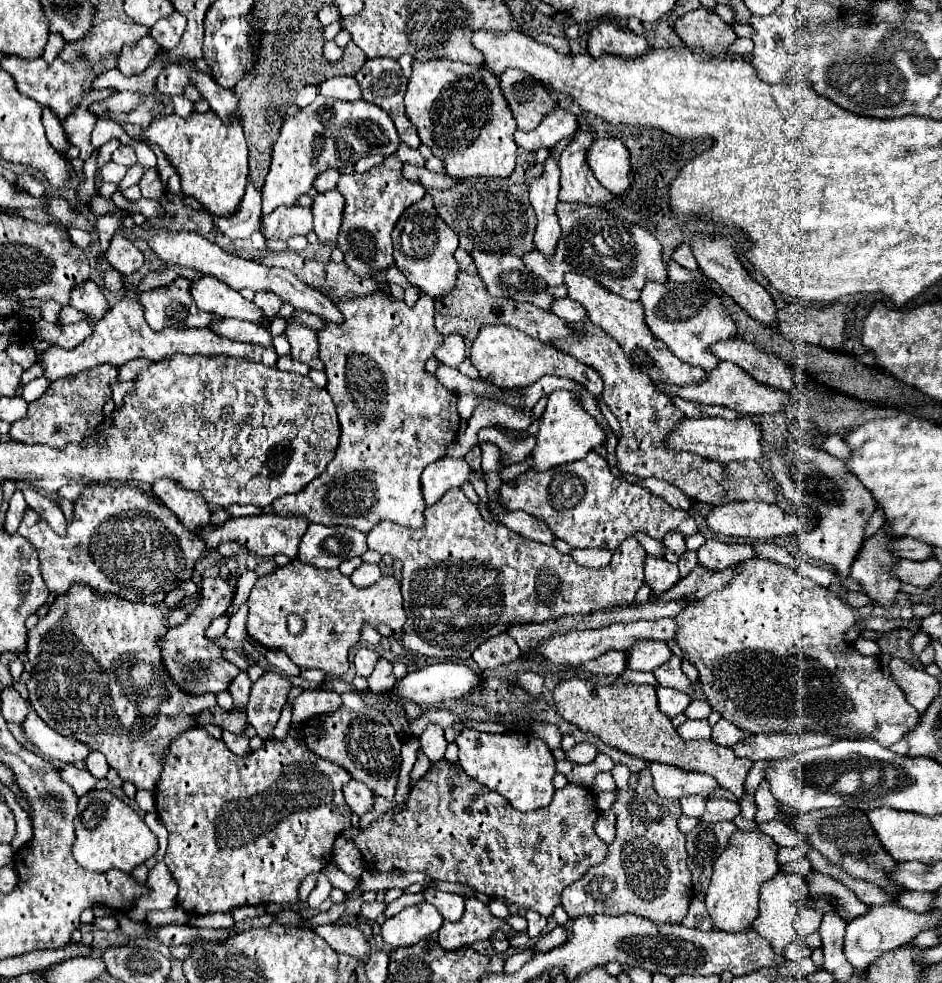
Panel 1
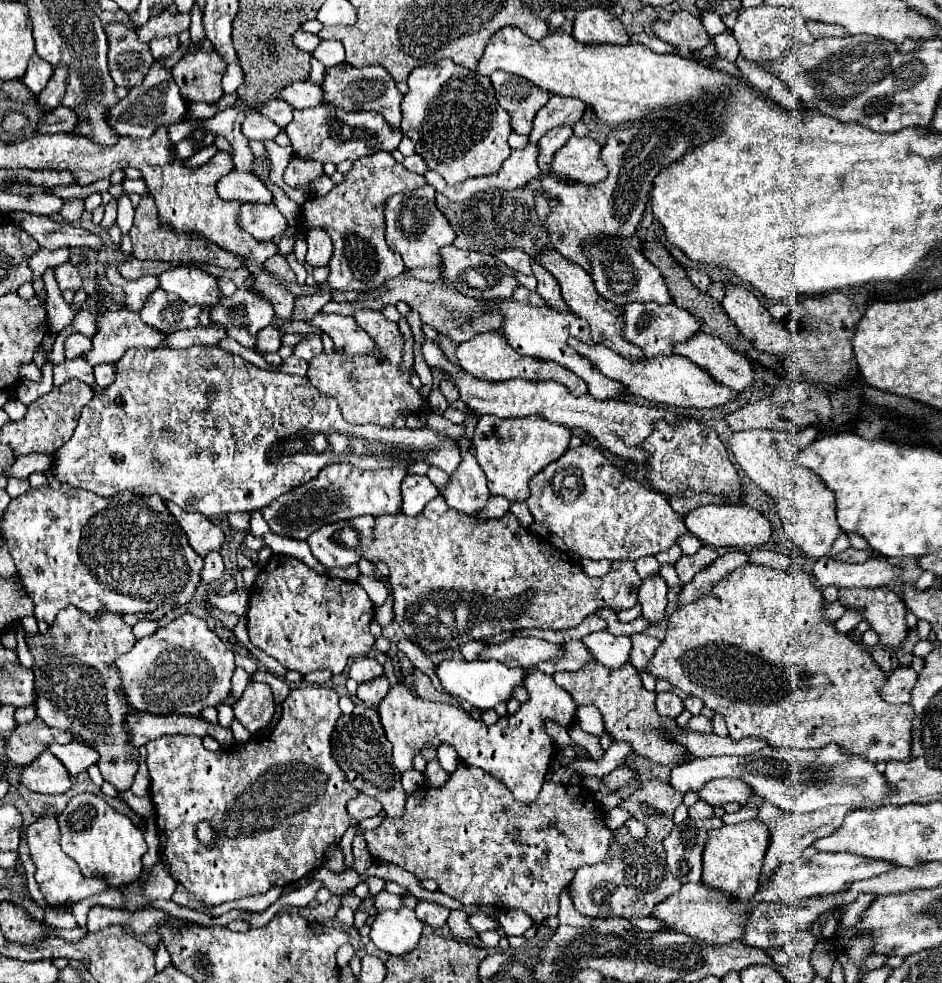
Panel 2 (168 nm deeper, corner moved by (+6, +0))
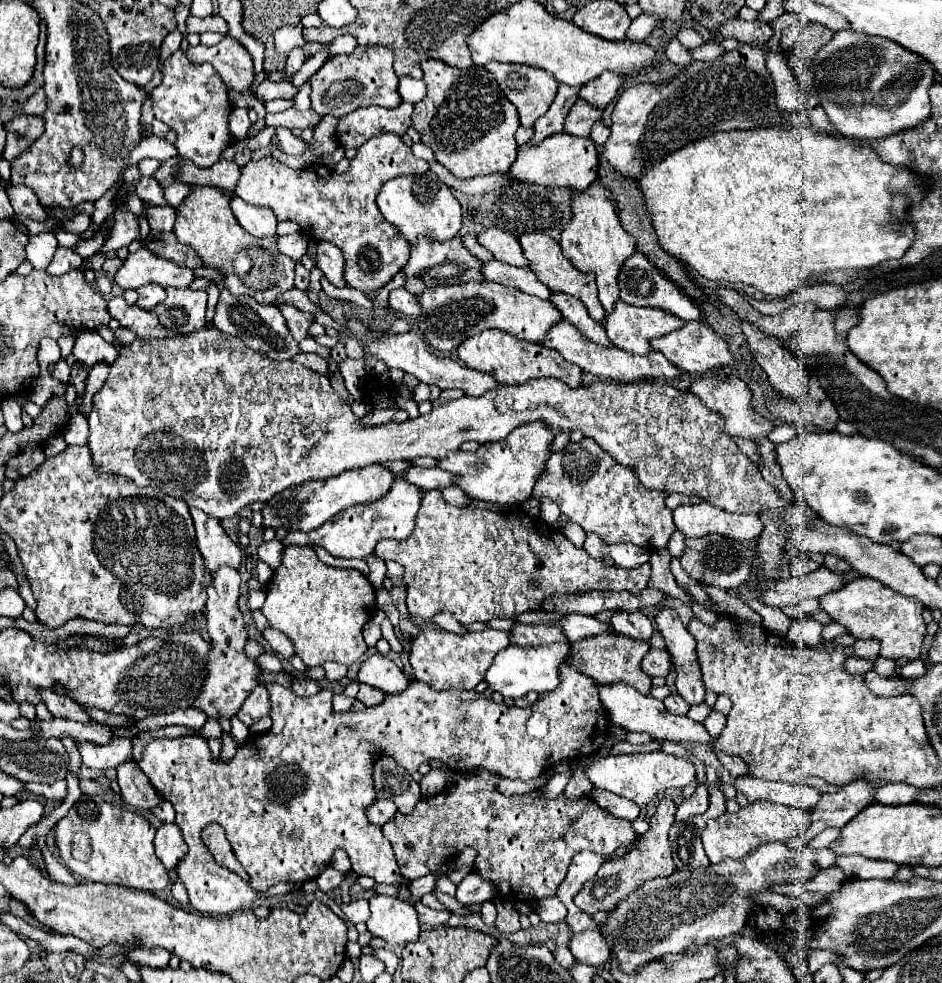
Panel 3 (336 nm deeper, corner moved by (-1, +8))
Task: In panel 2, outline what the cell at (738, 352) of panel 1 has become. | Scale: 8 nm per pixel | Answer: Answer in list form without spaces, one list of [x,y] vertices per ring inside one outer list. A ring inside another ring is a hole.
[[[696,332],[690,340],[674,344],[674,354],[680,354],[700,366],[716,382],[728,386],[730,390],[746,390],[754,382],[750,362],[738,352],[730,350],[724,342],[714,336]]]

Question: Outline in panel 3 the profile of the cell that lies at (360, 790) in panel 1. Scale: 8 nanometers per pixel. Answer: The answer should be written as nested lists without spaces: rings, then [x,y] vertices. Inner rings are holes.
[[[375,800],[369,808],[367,808],[367,818],[369,818],[369,822],[373,822],[373,824],[377,824],[377,826],[383,826],[393,814],[397,812],[397,808],[393,806],[393,802],[389,802],[389,800]]]

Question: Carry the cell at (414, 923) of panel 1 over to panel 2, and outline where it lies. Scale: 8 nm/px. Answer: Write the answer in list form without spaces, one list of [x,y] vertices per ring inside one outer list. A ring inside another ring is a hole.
[[[406,906],[398,912],[382,910],[370,926],[370,940],[386,954],[408,954],[418,946],[422,928],[424,926],[418,922],[414,910]]]

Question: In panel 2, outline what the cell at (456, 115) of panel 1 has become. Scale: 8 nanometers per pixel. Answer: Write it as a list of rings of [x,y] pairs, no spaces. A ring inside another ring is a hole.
[[[442,58],[432,66],[416,68],[408,76],[410,92],[402,100],[400,130],[416,144],[428,170],[438,172],[448,186],[468,178],[496,174],[510,156],[510,116],[500,108],[490,78]]]

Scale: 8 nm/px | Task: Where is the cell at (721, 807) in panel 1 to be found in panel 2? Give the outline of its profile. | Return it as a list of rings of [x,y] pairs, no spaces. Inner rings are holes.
[[[698,800],[694,806],[690,806],[690,808],[688,808],[688,816],[690,816],[690,818],[694,818],[694,820],[698,820],[698,818],[706,820],[706,818],[714,816],[714,812],[712,812],[712,806],[710,806],[708,802]]]

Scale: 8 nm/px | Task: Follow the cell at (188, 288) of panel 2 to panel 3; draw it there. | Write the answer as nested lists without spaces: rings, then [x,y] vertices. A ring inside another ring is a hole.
[[[141,246],[133,254],[129,254],[125,264],[121,266],[121,270],[115,274],[115,282],[125,290],[127,288],[135,290],[149,282],[155,282],[163,288],[167,288],[167,286],[189,288],[195,278],[197,276],[191,268],[177,266],[175,262],[169,262],[165,258],[157,258],[145,246]]]

